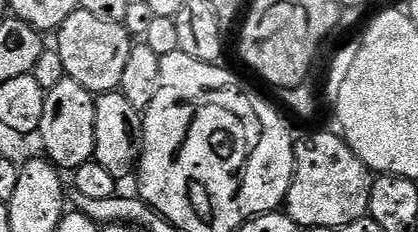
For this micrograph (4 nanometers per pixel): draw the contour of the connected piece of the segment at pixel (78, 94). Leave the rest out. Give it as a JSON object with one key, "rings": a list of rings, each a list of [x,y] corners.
{"rings":[[[65,78],[62,82],[58,82],[58,86],[47,89],[46,107],[42,110],[38,139],[44,143],[43,155],[57,168],[74,170],[93,159],[95,109],[96,96],[78,86],[78,82]]]}

